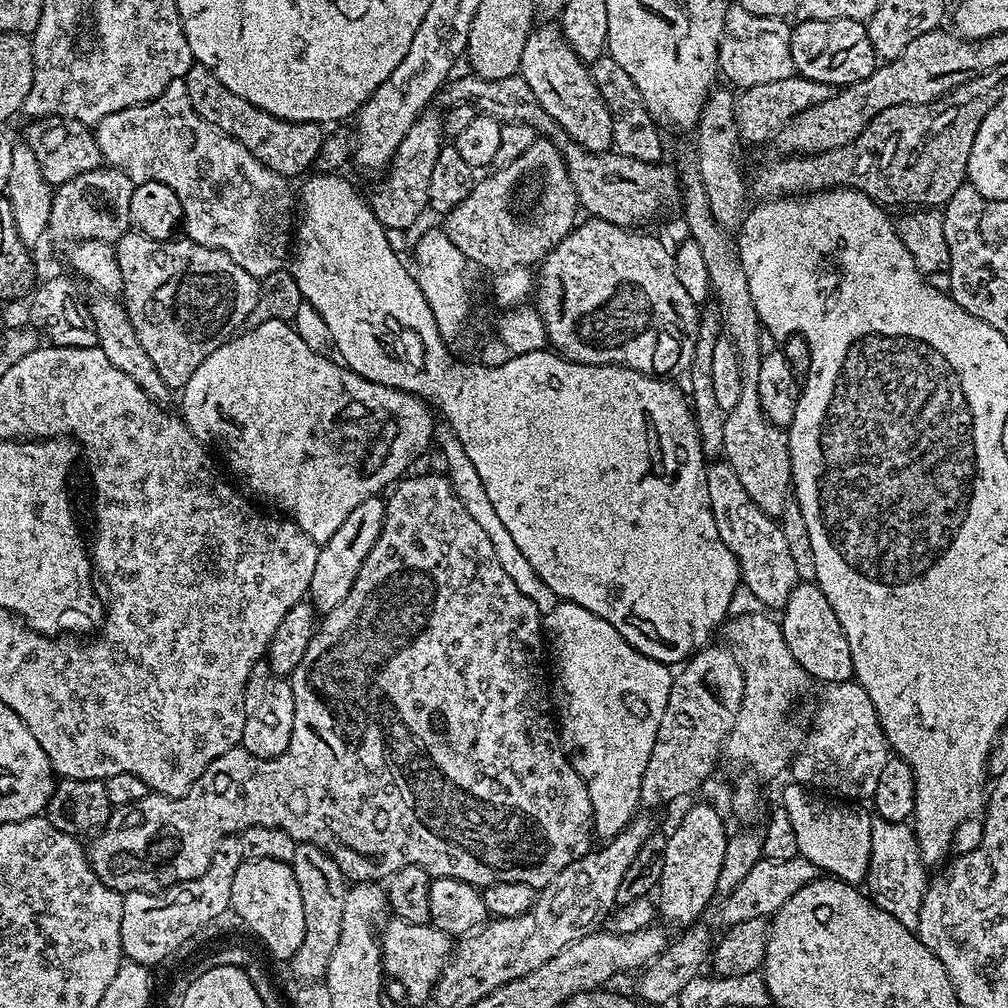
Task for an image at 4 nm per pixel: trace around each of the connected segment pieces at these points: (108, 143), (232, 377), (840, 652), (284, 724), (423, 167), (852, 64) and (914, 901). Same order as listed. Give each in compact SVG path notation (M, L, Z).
M183 79L170 82L170 86L150 102L106 114L106 118L95 124L94 131L101 157L111 167L121 168L136 184L162 182L178 194L178 202L182 202L184 211L182 228L188 231L185 232L187 239L230 254L246 274L257 278L285 267L294 236L294 188L288 185L291 184L289 177L279 176L274 170L262 166L242 142L203 120L194 106L190 106L190 94L186 94Z
M271 320L262 322L249 332L241 331L233 335L232 339L218 346L194 374L190 374L190 382L179 393L180 409L179 415L184 421L184 425L192 431L193 436L199 438L206 446L217 444L222 451L228 455L228 464L241 476L248 480L247 491L257 492L264 500L273 500L280 508L285 508L287 515L296 521L296 525L304 531L306 535L316 543L317 546L325 544L346 522L346 517L358 502L366 502L366 498L380 496L389 486L395 485L409 471L408 467L415 462L416 456L420 456L428 448L428 443L432 440L432 416L434 412L431 407L413 392L404 392L401 388L391 388L382 386L378 382L370 382L362 378L351 368L335 359L327 360L329 357L322 352L316 352L297 334L295 327L286 320Z
M798 582L794 586L794 590L788 595L788 601L784 603L782 615L784 617L779 617L778 623L782 634L786 638L786 646L790 646L790 654L794 654L798 666L802 666L804 673L811 679L813 676L816 680L822 680L821 682L825 685L842 683L853 679L854 662L850 658L850 642L846 642L846 634L830 606L830 602L826 602L826 594L822 594L819 584L815 582Z
M258 662L252 673L244 695L246 726L242 726L240 744L251 756L274 760L290 746L290 734L294 726L296 696L292 685L285 677L275 676L267 662Z
M422 112L414 126L406 130L406 138L402 138L398 150L392 156L391 164L386 169L383 177L385 180L372 193L367 193L368 206L385 230L411 229L419 225L420 215L429 211L430 177L434 171L434 162L438 162L438 154L446 140L444 121L441 113L436 112Z
M800 20L792 28L790 54L796 67L796 72L819 84L843 86L853 84L862 78L870 78L870 74L878 66L878 57L870 42L867 27L858 20Z
M876 818L871 826L871 860L866 877L872 902L902 926L915 931L927 888L928 873L917 848L915 832L906 822L894 823Z

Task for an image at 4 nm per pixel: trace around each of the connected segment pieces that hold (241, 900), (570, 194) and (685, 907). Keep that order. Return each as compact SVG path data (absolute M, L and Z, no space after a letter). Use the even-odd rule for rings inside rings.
M243 860L234 870L234 886L230 886L232 895L231 911L240 915L240 920L268 947L268 952L276 960L291 961L292 956L302 946L306 922L302 918L302 894L298 894L298 882L294 882L291 864L273 860Z
M537 138L530 150L522 150L518 158L488 174L485 180L475 181L475 191L479 193L497 187L496 197L486 201L484 208L480 204L468 208L468 200L458 202L454 210L446 213L445 220L448 221L443 221L444 232L450 242L454 242L458 250L462 250L465 261L472 263L473 260L474 263L489 268L489 273L535 265L544 259L544 255L562 237L572 231L578 220L576 191L570 182L563 151L559 147L555 148L548 138ZM483 220L485 224L476 228L476 224Z
M699 802L680 820L680 825L673 832L667 833L668 845L664 851L664 865L662 866L662 878L658 885L658 912L664 918L665 925L677 924L678 929L687 929L690 925L701 919L700 916L708 908L712 896L717 895L718 873L722 871L722 858L726 854L726 842L729 833L724 832L724 819L711 804Z

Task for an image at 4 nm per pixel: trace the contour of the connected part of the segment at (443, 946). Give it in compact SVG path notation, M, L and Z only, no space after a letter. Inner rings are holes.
M395 918L389 921L388 925L387 923L383 925L379 933L380 957L384 963L385 977L389 981L397 980L404 987L405 994L403 995L409 1005L427 1005L444 965L448 963L448 958L452 955L453 937L432 927L431 923L411 924Z

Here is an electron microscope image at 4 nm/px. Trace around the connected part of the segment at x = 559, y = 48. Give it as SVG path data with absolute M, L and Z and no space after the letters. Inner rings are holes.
M544 23L548 24L533 27L532 33L526 38L519 75L523 76L526 86L530 86L542 110L550 113L571 143L582 146L587 152L609 151L613 147L610 110L595 84L589 65L580 60L578 54L574 54L555 23Z

